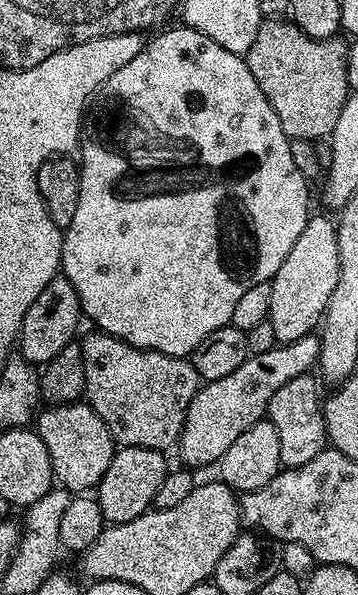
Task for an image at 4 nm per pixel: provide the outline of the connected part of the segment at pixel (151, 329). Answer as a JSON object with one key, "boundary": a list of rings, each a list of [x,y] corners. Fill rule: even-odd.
{"boundary":[[[177,24],[173,30],[163,30],[159,31],[161,34],[157,38],[149,37],[138,56],[134,56],[130,64],[122,64],[118,72],[114,72],[100,85],[95,95],[96,111],[92,114],[92,123],[89,126],[87,123],[78,147],[78,208],[75,209],[74,220],[63,231],[60,269],[63,277],[74,284],[74,292],[78,292],[83,317],[87,321],[89,318],[96,325],[93,327],[97,331],[120,338],[143,350],[162,352],[175,358],[188,358],[194,348],[198,348],[198,344],[210,336],[210,332],[218,332],[218,328],[231,323],[234,307],[246,293],[246,288],[271,282],[278,268],[282,268],[282,260],[286,260],[290,248],[294,248],[298,236],[302,236],[302,228],[306,228],[310,217],[309,181],[295,167],[290,156],[289,138],[286,132],[282,132],[282,124],[278,124],[278,112],[274,112],[266,96],[262,96],[262,88],[258,88],[258,80],[254,80],[247,61],[241,55],[226,52],[222,44],[189,26]]]}

